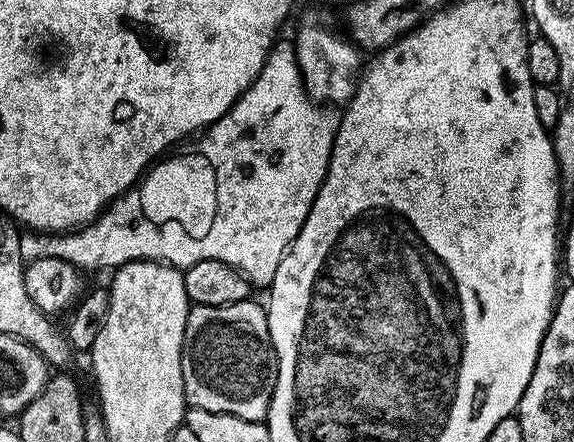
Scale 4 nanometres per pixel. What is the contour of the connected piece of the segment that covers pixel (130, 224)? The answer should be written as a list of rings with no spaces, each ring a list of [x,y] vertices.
[[[274,42],[273,50],[269,52],[269,56],[259,73],[259,77],[255,77],[255,81],[241,94],[239,101],[235,101],[235,105],[231,105],[231,109],[227,113],[223,113],[223,117],[219,117],[219,121],[215,121],[212,125],[206,127],[196,137],[190,138],[188,141],[180,144],[176,150],[166,154],[160,161],[154,162],[146,170],[140,182],[130,187],[121,198],[114,199],[93,220],[91,225],[86,225],[72,233],[53,233],[48,237],[42,237],[37,233],[22,234],[22,260],[32,261],[41,258],[42,255],[53,255],[56,259],[65,259],[78,269],[84,269],[86,267],[89,271],[95,270],[96,267],[116,269],[125,263],[133,262],[135,259],[152,259],[158,263],[167,263],[169,266],[178,269],[190,267],[199,261],[219,261],[220,263],[226,263],[228,267],[233,267],[239,274],[245,276],[254,288],[268,288],[273,282],[275,273],[279,269],[279,265],[283,261],[286,251],[288,251],[290,245],[295,241],[295,237],[299,233],[303,221],[307,221],[307,213],[311,213],[311,205],[323,185],[325,174],[331,161],[333,139],[337,135],[338,124],[338,120],[334,116],[332,119],[325,112],[328,110],[322,109],[305,94],[305,86],[301,80],[301,70],[299,69],[299,61],[297,60],[296,46],[292,42],[281,42]]]

